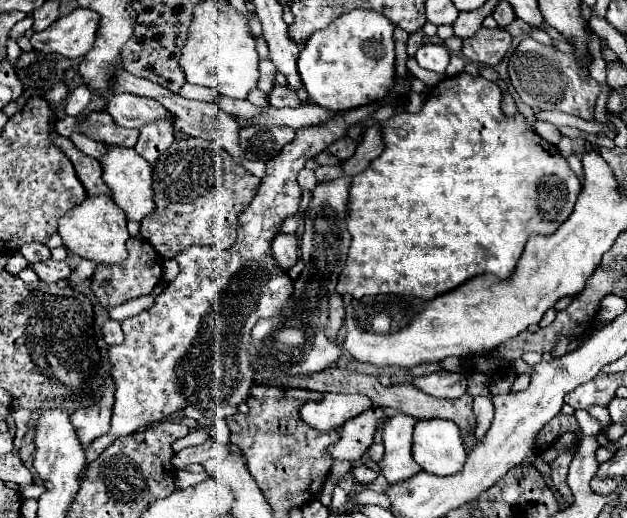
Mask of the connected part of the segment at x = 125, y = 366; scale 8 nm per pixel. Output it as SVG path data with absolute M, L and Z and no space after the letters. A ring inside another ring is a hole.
M375 103L347 113L339 113L339 119L333 119L323 127L307 127L303 131L297 131L295 139L287 143L287 147L283 147L283 151L275 159L265 163L267 169L265 169L265 177L261 179L259 191L251 201L251 205L247 207L247 211L239 215L237 243L229 251L223 251L219 257L215 255L215 251L211 251L211 247L189 247L189 251L183 251L177 257L177 263L181 267L179 275L167 285L165 293L161 293L155 299L155 305L135 317L121 321L125 341L121 345L109 347L111 373L117 381L111 429L109 433L91 441L85 447L85 469L115 439L131 435L149 423L159 423L171 413L183 411L185 407L197 407L199 411L207 411L211 407L221 407L221 405L237 407L247 399L249 387L253 383L253 369L249 365L249 355L247 355L247 345L251 343L251 329L255 327L257 319L273 317L281 309L283 301L287 301L289 295L293 293L293 281L271 255L271 241L279 233L285 217L293 215L299 209L301 187L297 185L297 173L305 167L307 159L313 159L315 155L325 151L333 141L345 137L347 127L363 119L369 119L371 113L381 105L383 103Z

